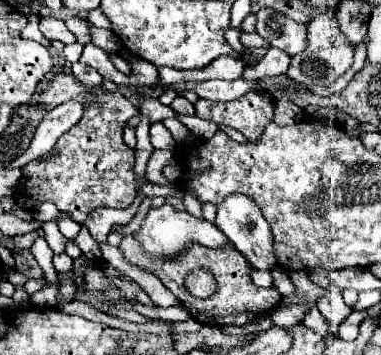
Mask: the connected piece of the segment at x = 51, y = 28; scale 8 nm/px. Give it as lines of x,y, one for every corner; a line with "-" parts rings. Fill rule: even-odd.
42,18
40,20
40,30
48,40
60,40
64,44
76,42
76,36
66,28
66,24
58,18

